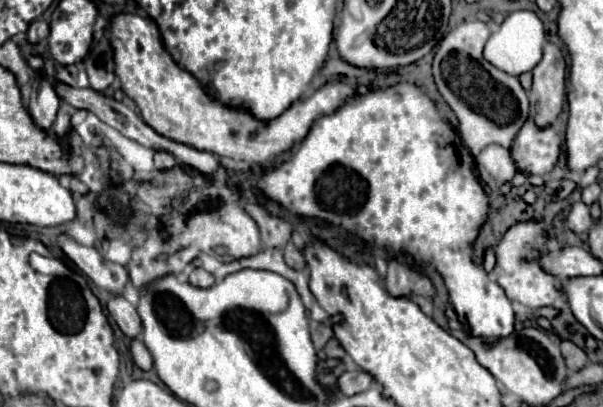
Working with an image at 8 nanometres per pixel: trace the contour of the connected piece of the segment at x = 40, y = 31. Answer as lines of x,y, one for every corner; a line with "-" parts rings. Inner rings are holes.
35,20
35,22
31,22
31,26
29,26
27,32
29,32
29,42
31,42
31,44
37,44
39,40
47,38
49,26
47,26
45,20
-
33,24
35,24
35,26
33,26
-
31,32
33,32
33,36
31,36

